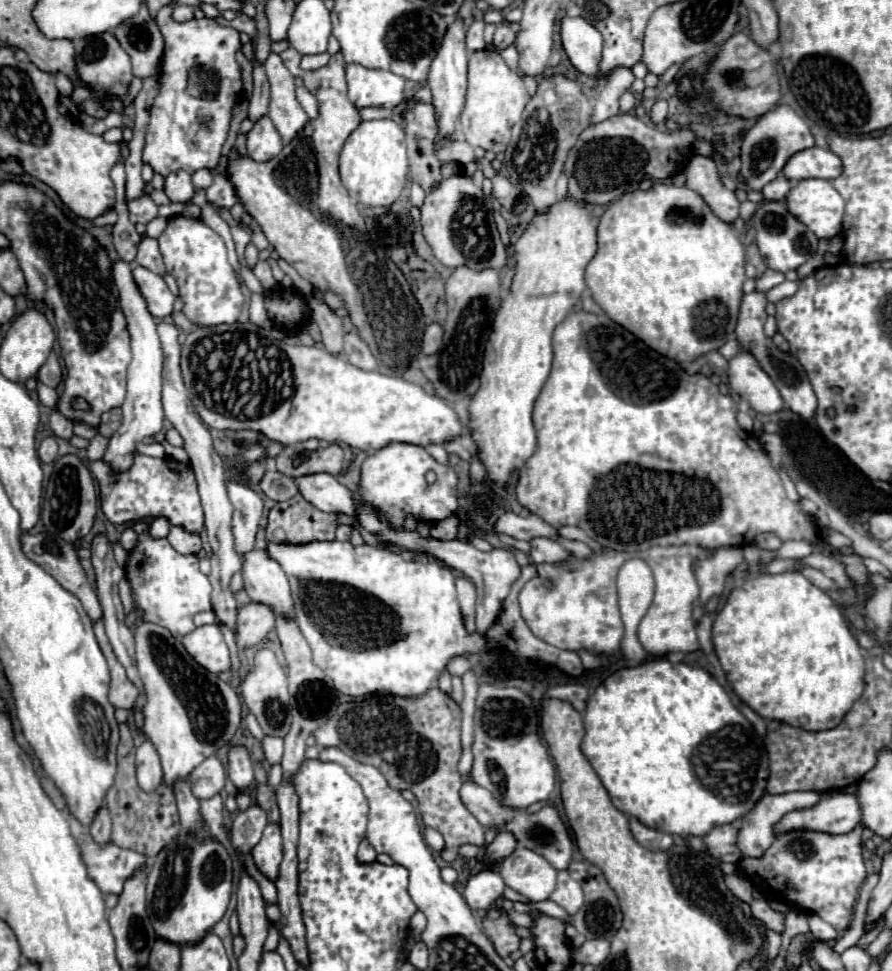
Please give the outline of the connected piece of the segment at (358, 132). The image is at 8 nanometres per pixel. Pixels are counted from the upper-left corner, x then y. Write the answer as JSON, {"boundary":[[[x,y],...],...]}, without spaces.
{"boundary":[[[393,119],[361,121],[349,135],[339,159],[341,183],[355,203],[369,207],[387,207],[395,203],[407,183],[407,147],[405,133]]]}

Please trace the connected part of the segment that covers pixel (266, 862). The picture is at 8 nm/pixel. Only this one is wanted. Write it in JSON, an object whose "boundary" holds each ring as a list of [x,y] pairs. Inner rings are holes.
{"boundary":[[[269,823],[263,831],[261,841],[253,847],[251,851],[253,861],[257,863],[257,867],[271,879],[275,881],[277,871],[279,871],[279,863],[283,857],[283,841],[281,841],[281,831],[277,823]]]}

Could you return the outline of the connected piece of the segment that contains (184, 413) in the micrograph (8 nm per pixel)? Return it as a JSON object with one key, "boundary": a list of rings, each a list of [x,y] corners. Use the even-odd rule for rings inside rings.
{"boundary":[[[161,321],[157,325],[157,333],[161,337],[163,343],[163,351],[165,351],[165,365],[163,365],[163,409],[165,409],[165,417],[173,423],[173,427],[179,431],[179,435],[185,439],[185,451],[189,453],[189,463],[191,469],[195,473],[197,479],[197,487],[199,487],[199,497],[203,503],[203,511],[205,511],[205,529],[207,529],[207,537],[209,537],[209,545],[213,549],[211,555],[211,573],[209,573],[209,581],[213,585],[213,593],[211,593],[211,603],[213,603],[213,611],[219,619],[219,623],[227,625],[233,633],[235,633],[235,619],[237,619],[237,601],[235,595],[229,589],[229,579],[233,577],[233,573],[241,571],[241,557],[235,551],[235,539],[231,533],[231,515],[233,515],[233,505],[227,497],[227,489],[225,489],[225,477],[223,477],[223,459],[219,457],[219,453],[215,451],[213,445],[213,437],[209,427],[199,419],[195,407],[191,405],[189,397],[187,397],[187,389],[183,385],[183,377],[181,377],[181,349],[177,343],[177,335],[179,329],[173,323],[165,323]]]}

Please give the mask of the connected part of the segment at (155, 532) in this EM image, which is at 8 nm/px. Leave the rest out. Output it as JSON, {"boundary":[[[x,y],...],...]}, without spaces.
{"boundary":[[[159,517],[159,519],[153,519],[151,523],[151,535],[153,537],[167,537],[167,531],[171,529],[171,525],[167,523],[167,519]]]}

